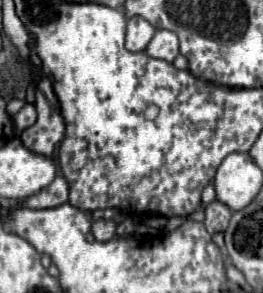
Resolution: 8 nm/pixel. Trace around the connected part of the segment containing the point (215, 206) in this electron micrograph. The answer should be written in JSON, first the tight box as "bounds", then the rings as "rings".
{"bounds":[204,201,232,235],"rings":[[[212,201],[210,205],[206,205],[206,219],[204,219],[204,225],[206,225],[208,233],[214,235],[214,233],[218,233],[218,231],[226,231],[230,217],[232,217],[232,211],[230,211],[224,203]]]}

